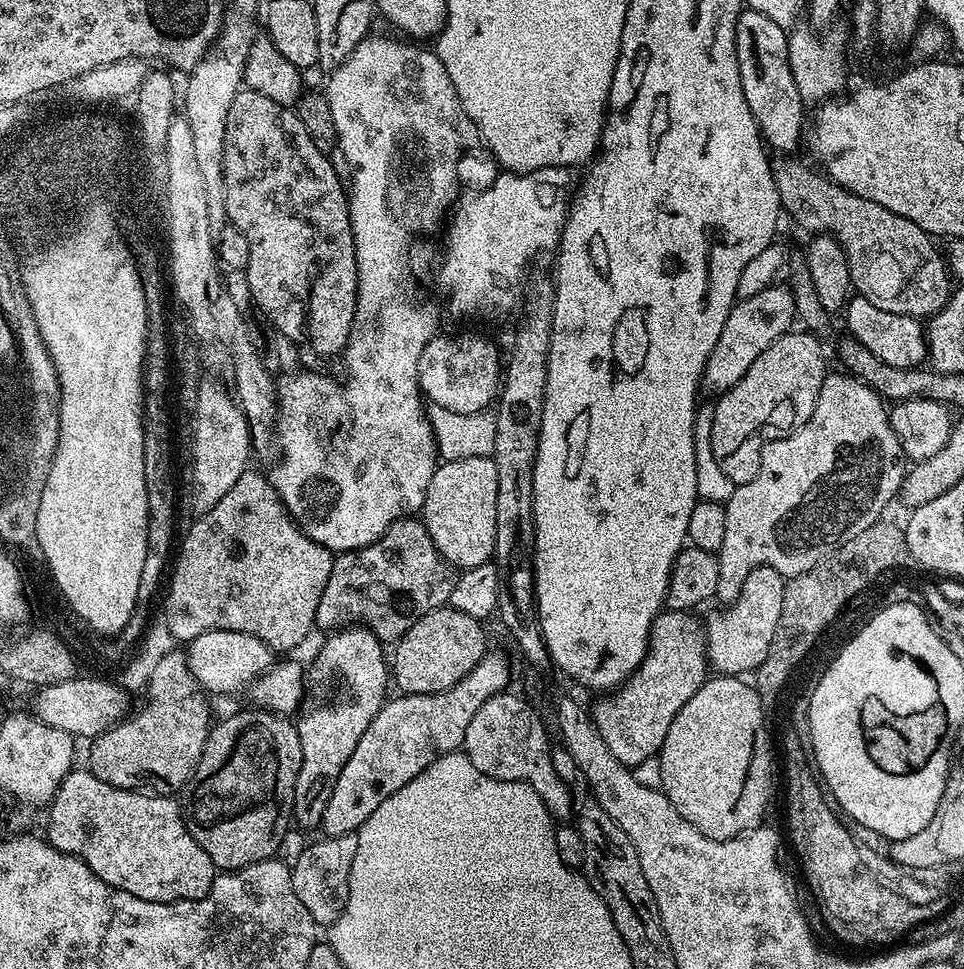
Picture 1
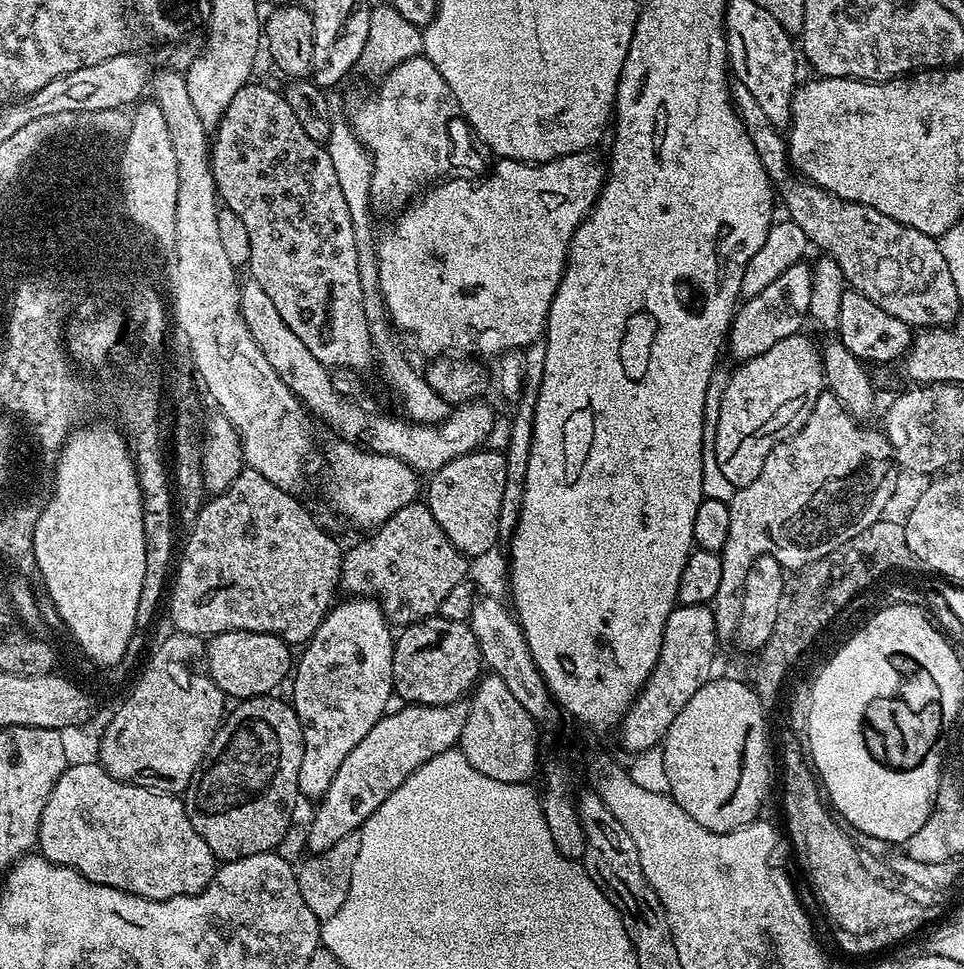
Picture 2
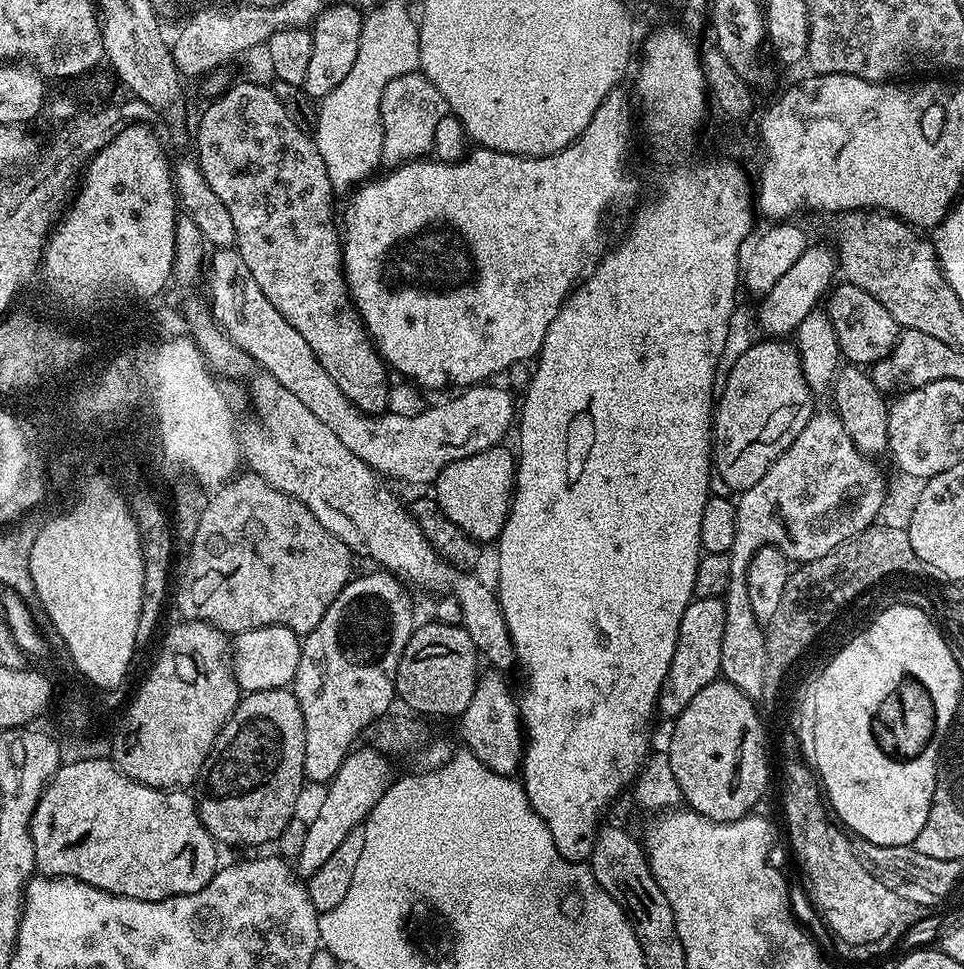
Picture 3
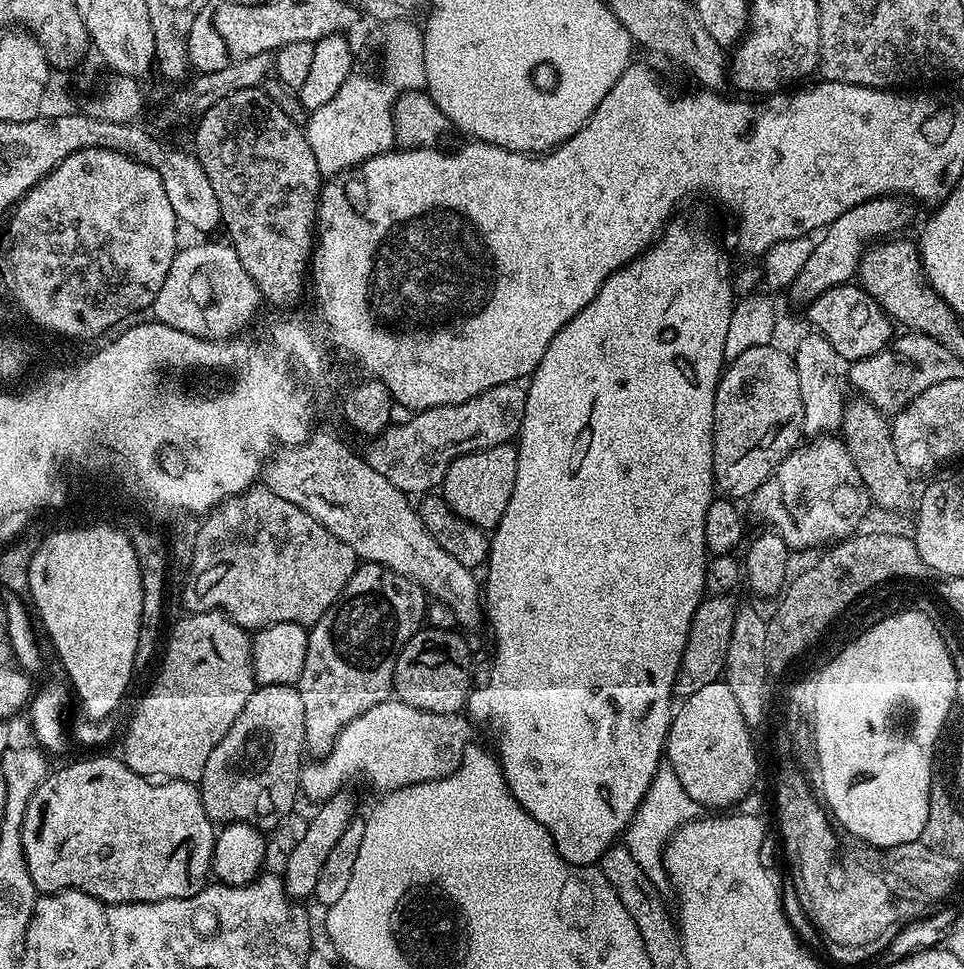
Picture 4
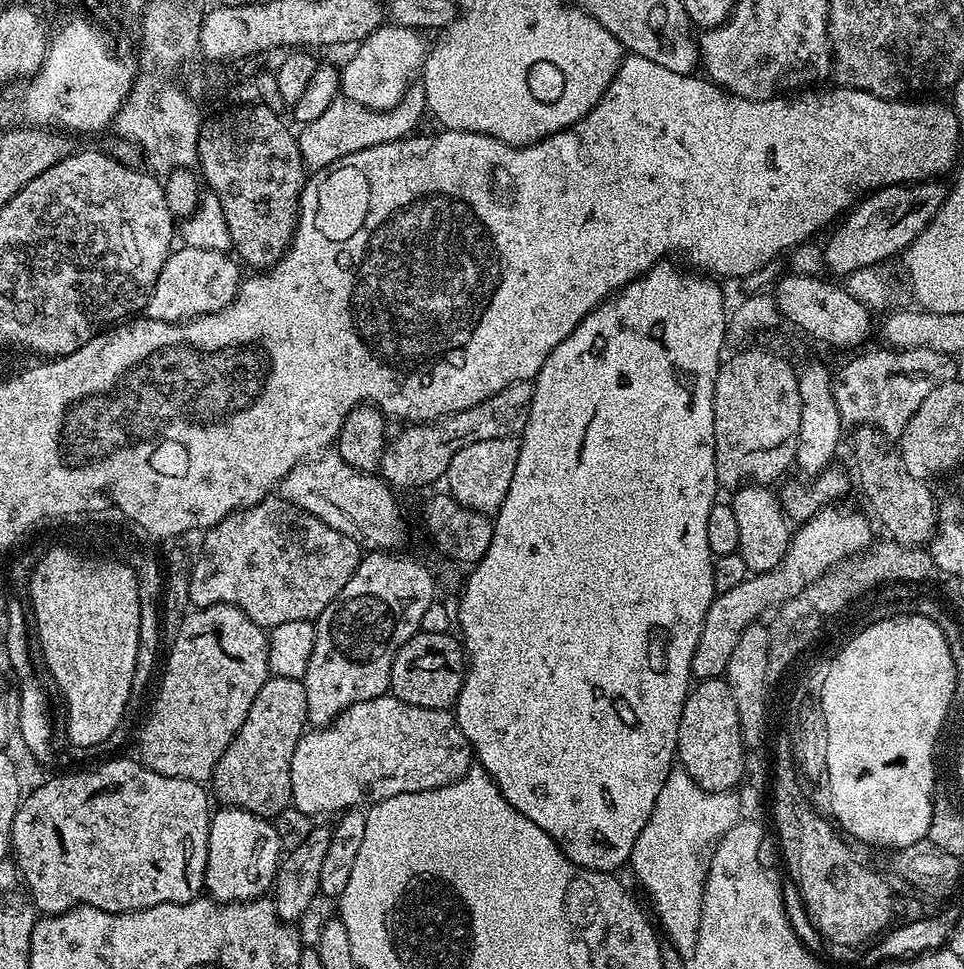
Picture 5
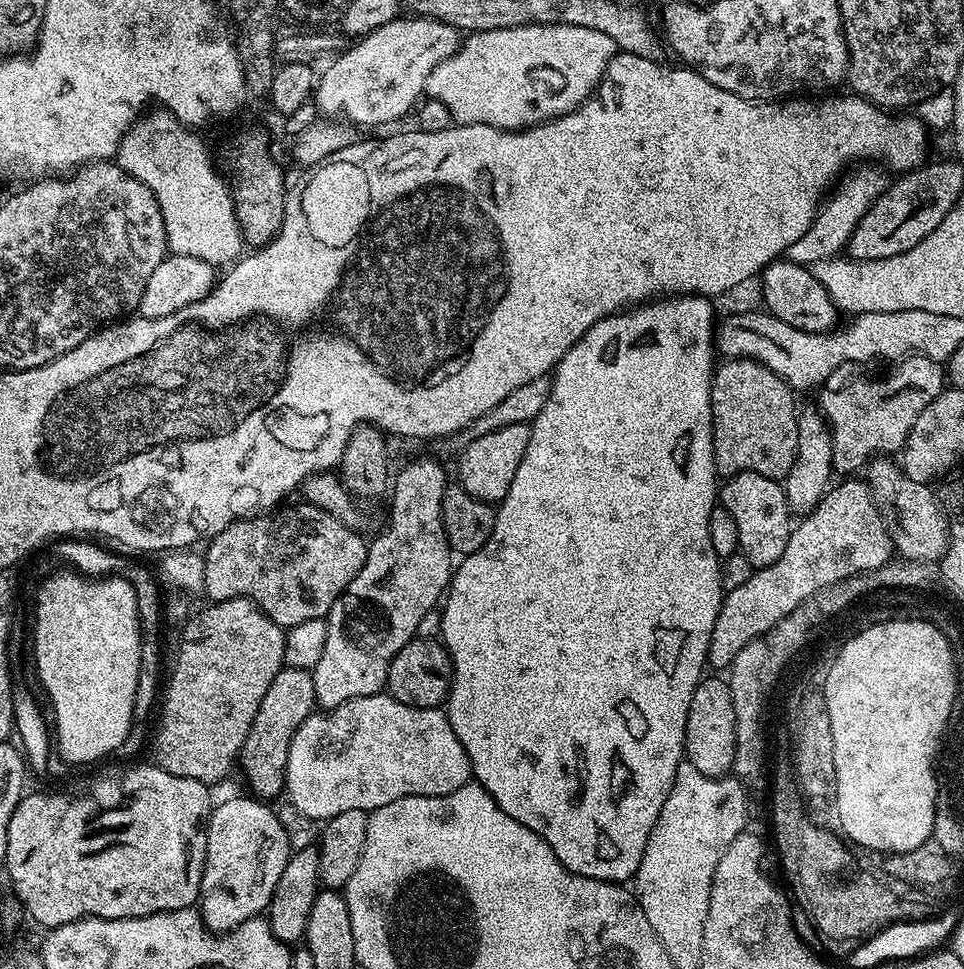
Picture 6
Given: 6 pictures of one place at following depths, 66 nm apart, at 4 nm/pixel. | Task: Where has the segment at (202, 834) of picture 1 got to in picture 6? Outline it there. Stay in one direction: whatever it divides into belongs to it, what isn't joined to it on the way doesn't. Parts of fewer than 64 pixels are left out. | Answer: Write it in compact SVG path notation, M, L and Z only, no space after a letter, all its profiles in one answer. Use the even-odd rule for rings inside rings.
M285 666L278 674L274 674L274 682L266 690L266 698L262 698L262 706L258 706L258 714L250 726L250 734L246 734L246 742L240 750L238 768L244 771L251 791L260 798L272 798L285 791L284 771L286 758L290 750L290 742L302 726L307 716L312 715L317 707L314 694L314 678L306 668Z

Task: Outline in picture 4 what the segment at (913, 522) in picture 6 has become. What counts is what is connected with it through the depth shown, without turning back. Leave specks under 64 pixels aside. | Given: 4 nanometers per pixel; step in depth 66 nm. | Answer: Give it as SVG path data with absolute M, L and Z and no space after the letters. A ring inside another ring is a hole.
M863 398L849 399L844 406L844 417L838 432L844 441L846 450L850 450L850 458L854 458L854 466L858 466L858 474L862 474L862 482L866 486L871 503L881 504L884 508L904 508L913 503L912 484L908 473L898 462L897 451L894 450L892 425L885 413L879 412L868 400Z

